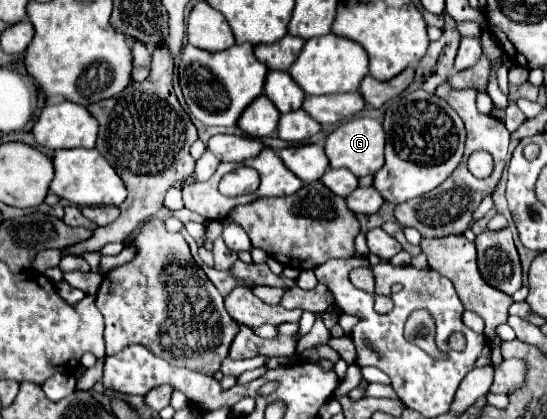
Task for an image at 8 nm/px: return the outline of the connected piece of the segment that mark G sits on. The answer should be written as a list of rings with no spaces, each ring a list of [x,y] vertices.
[[[370,117],[346,121],[326,137],[324,151],[332,169],[344,167],[352,171],[356,177],[374,175],[384,165],[384,129],[376,119]]]

